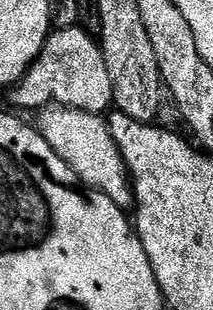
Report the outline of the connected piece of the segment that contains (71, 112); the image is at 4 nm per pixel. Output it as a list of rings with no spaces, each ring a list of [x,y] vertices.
[[[55,105],[40,112],[38,117],[37,127],[42,137],[84,186],[97,189],[101,185],[102,194],[122,209],[132,204],[134,193],[122,160],[117,157],[115,160],[101,158],[101,155],[118,154],[118,146],[108,131],[108,122],[102,116]]]

